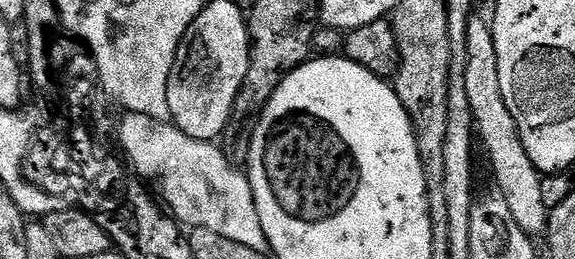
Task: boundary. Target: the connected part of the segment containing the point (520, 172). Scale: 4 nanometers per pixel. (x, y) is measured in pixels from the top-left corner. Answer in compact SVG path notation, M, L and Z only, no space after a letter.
M480 16L470 18L467 24L467 100L471 103L471 116L479 144L489 156L493 178L497 181L499 197L507 202L519 228L530 236L544 235L549 228L549 209L543 204L542 173L531 164L527 148L519 136L515 116L503 100L503 87L499 85L499 56L495 56L493 27Z

